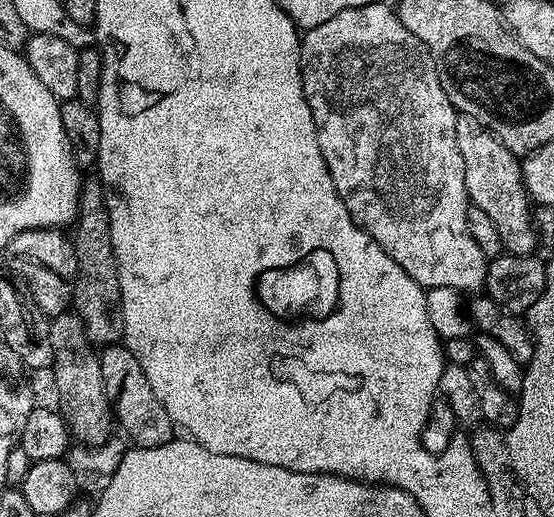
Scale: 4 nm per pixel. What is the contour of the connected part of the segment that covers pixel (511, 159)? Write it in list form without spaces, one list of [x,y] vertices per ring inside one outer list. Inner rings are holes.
[[[463,114],[457,115],[456,137],[458,138],[458,154],[462,154],[466,190],[471,207],[485,212],[494,221],[494,226],[498,226],[498,234],[502,237],[505,253],[512,256],[533,255],[538,248],[538,229],[534,223],[534,204],[524,185],[521,161],[490,129],[482,126],[482,122],[478,122],[478,118],[470,118]]]

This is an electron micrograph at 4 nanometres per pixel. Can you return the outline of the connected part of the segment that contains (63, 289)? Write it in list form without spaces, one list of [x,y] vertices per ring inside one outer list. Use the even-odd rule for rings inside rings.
[[[59,228],[26,230],[15,236],[2,250],[2,256],[8,263],[7,271],[16,279],[24,281],[28,295],[49,318],[69,311],[72,292],[76,289],[76,246],[69,237],[67,240],[64,234]]]

